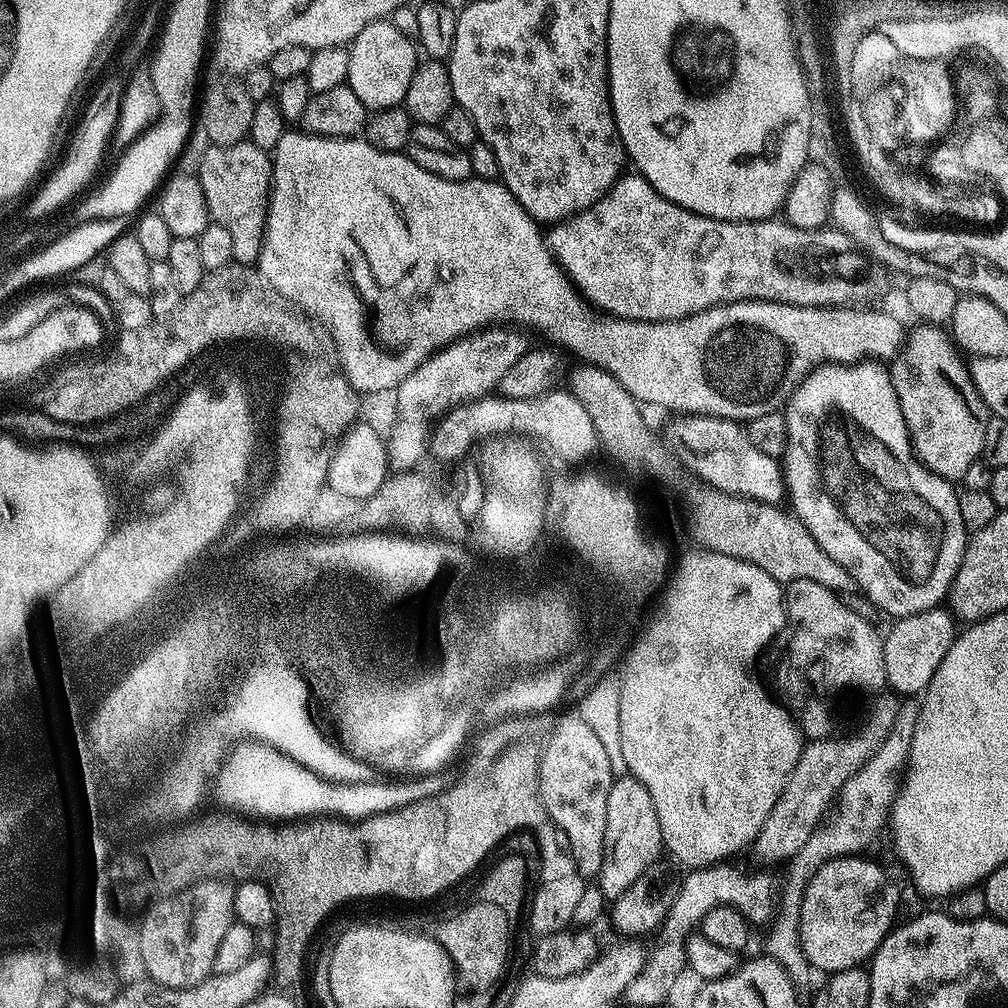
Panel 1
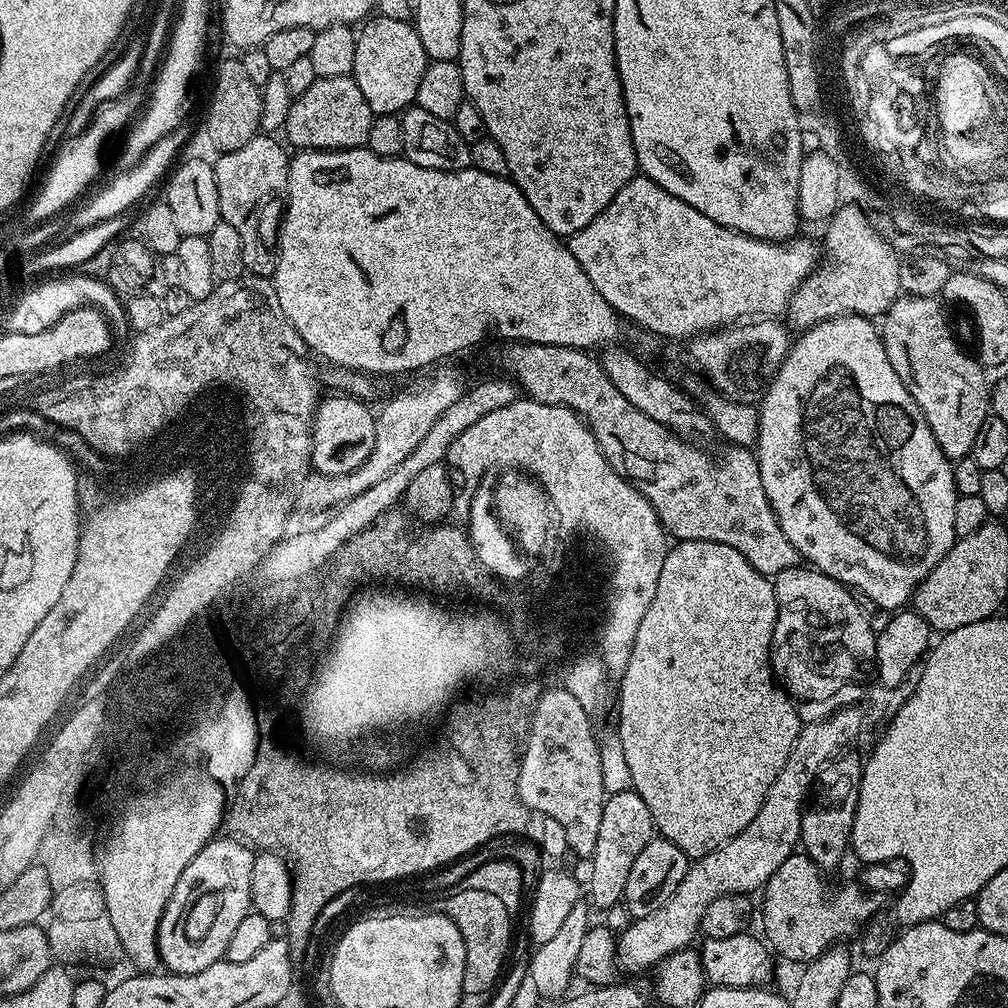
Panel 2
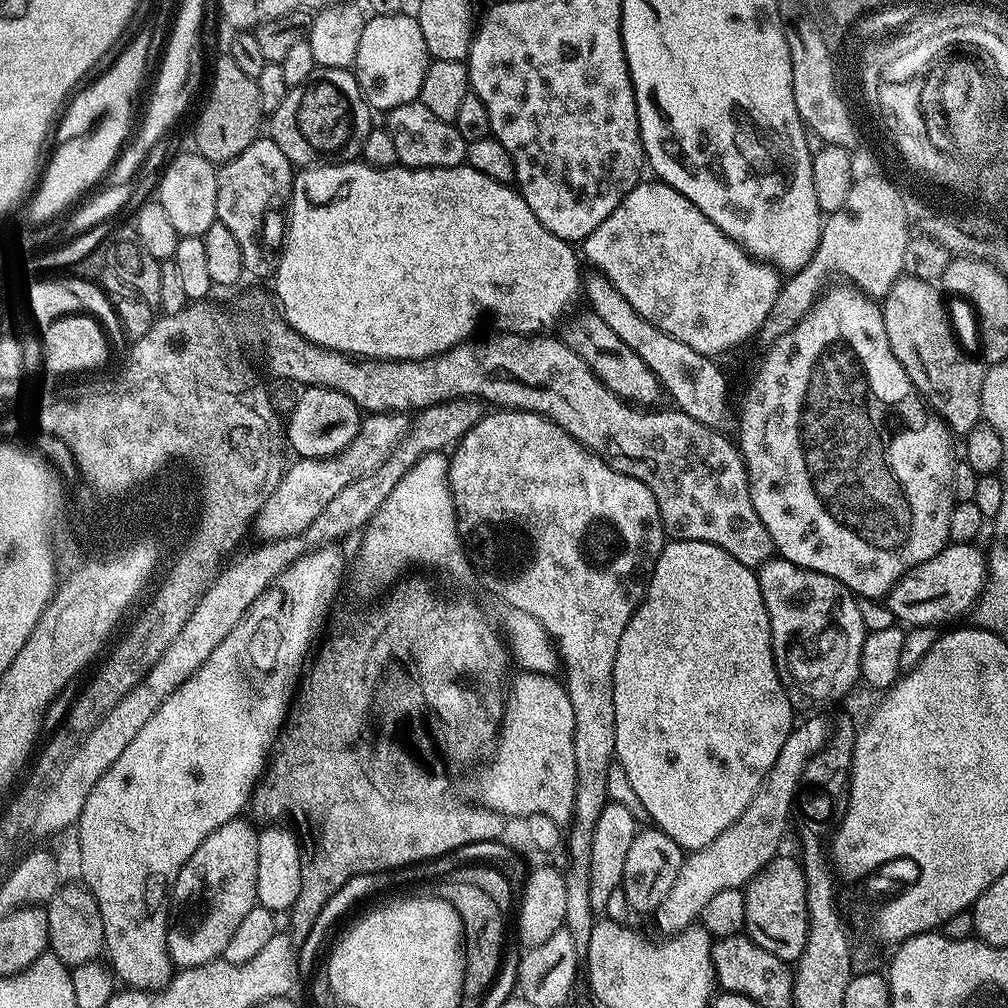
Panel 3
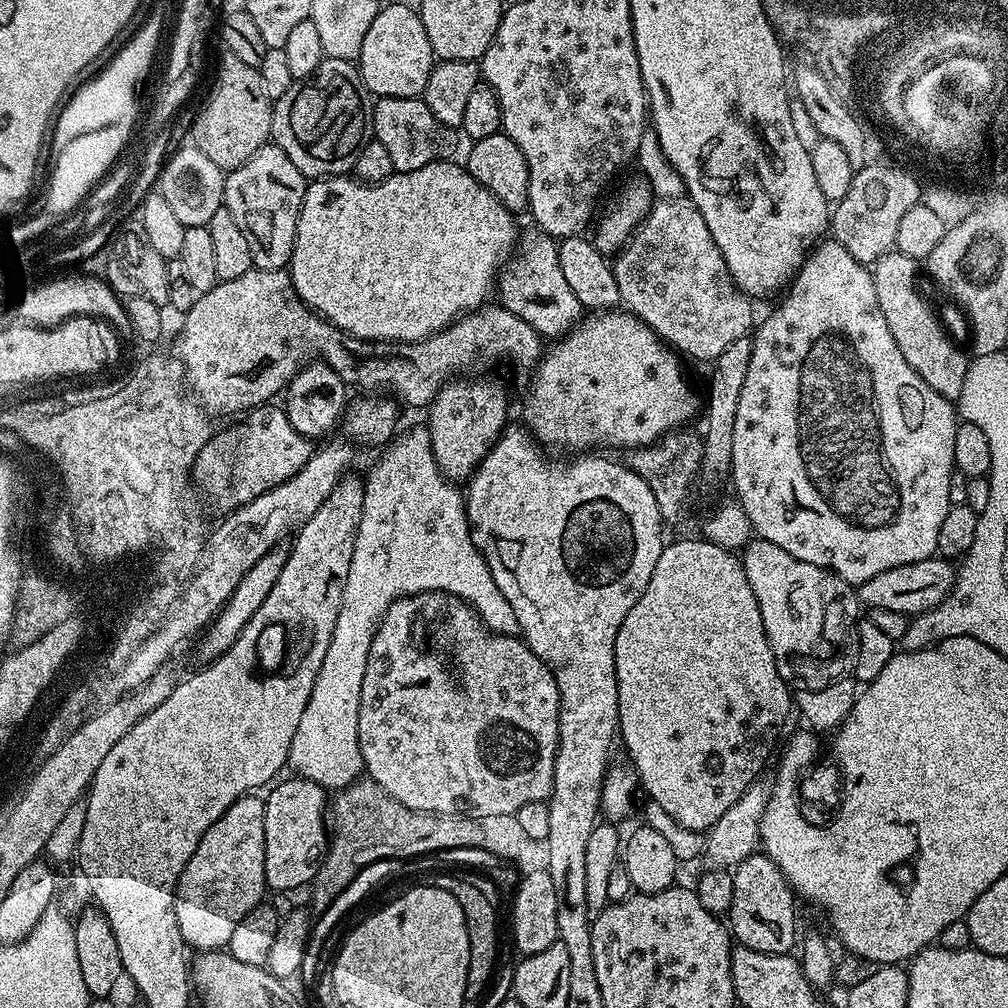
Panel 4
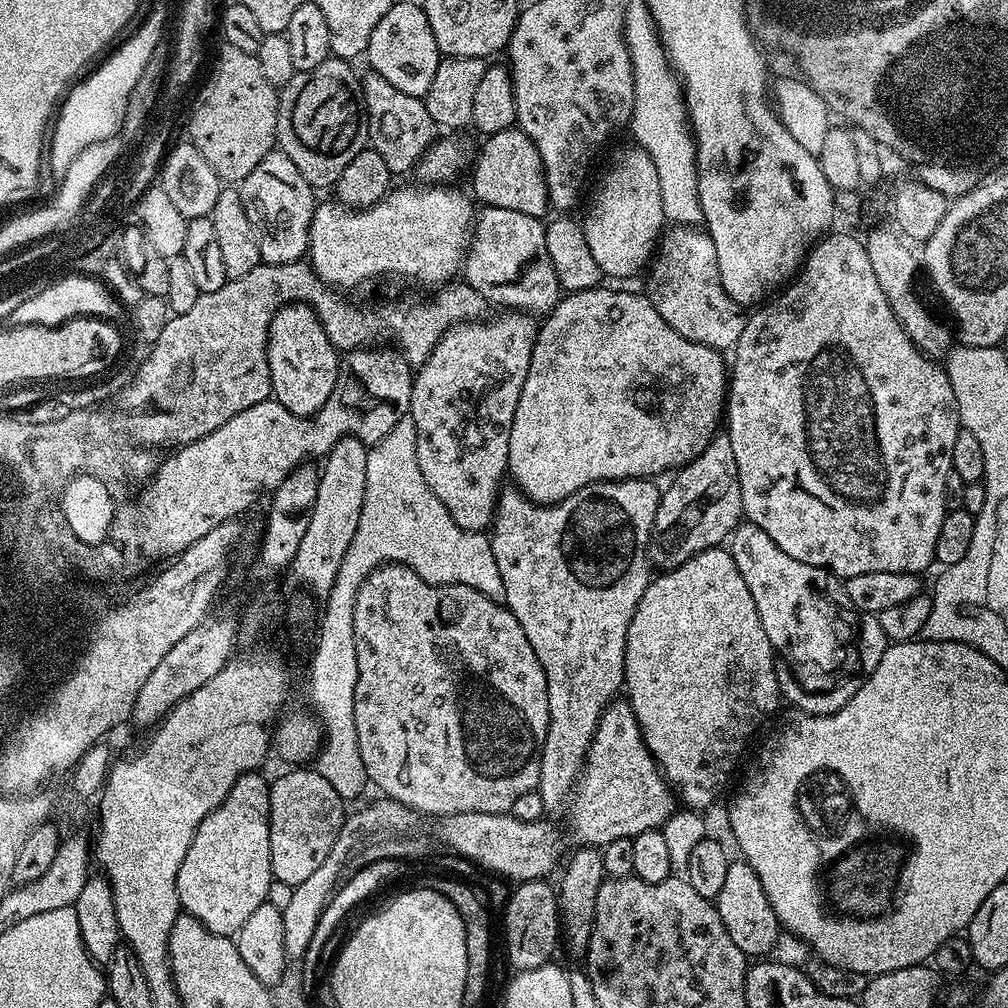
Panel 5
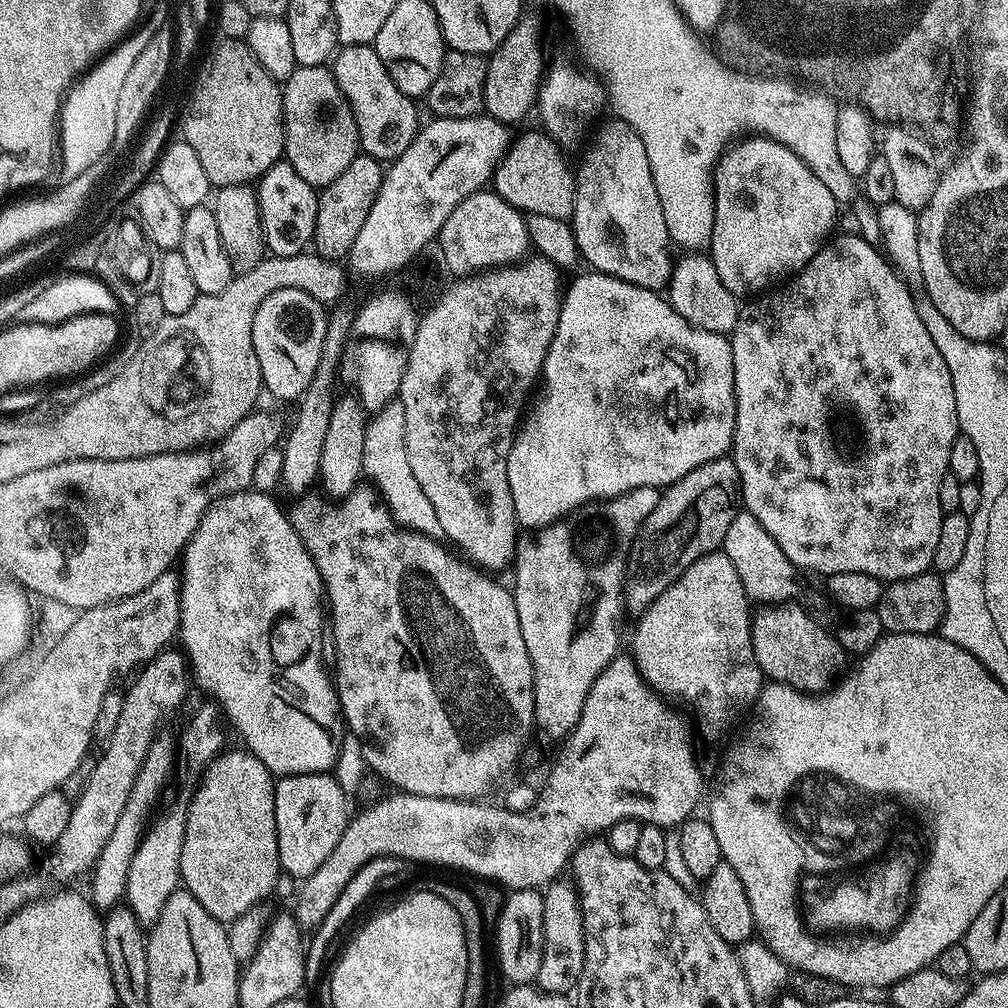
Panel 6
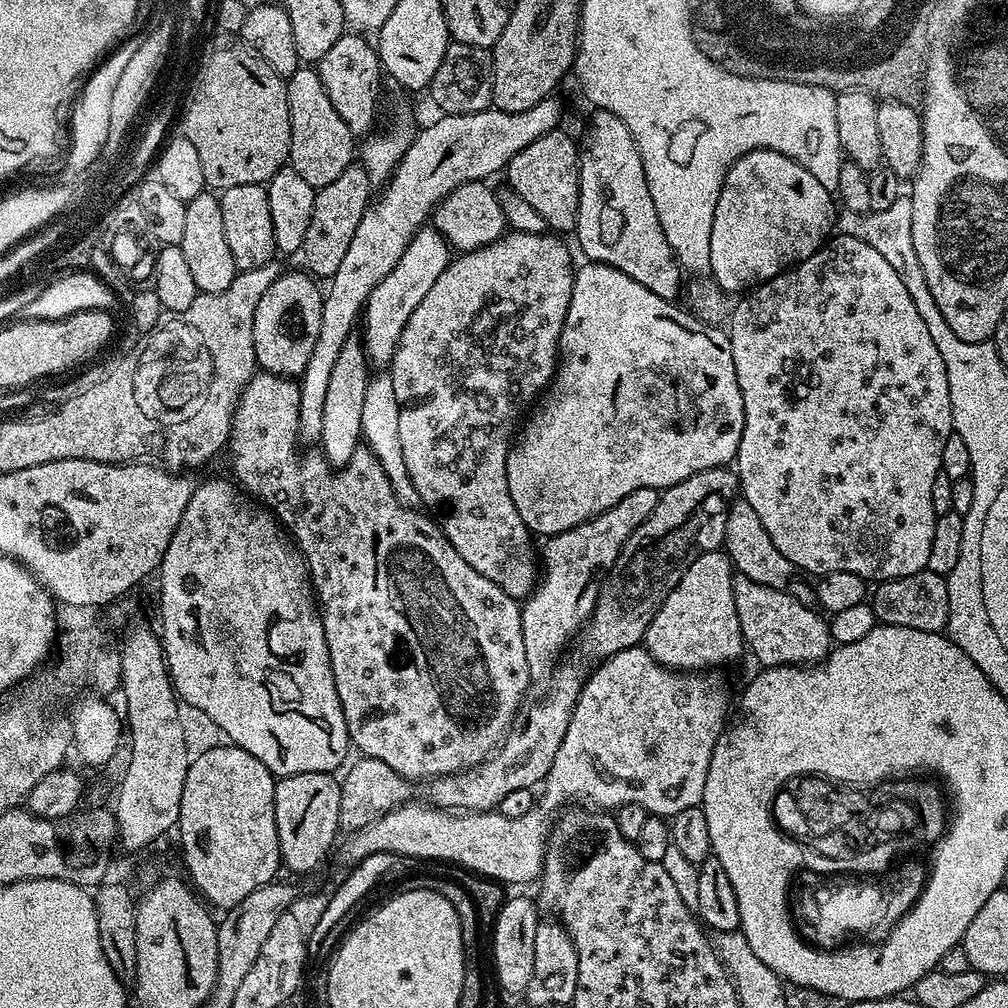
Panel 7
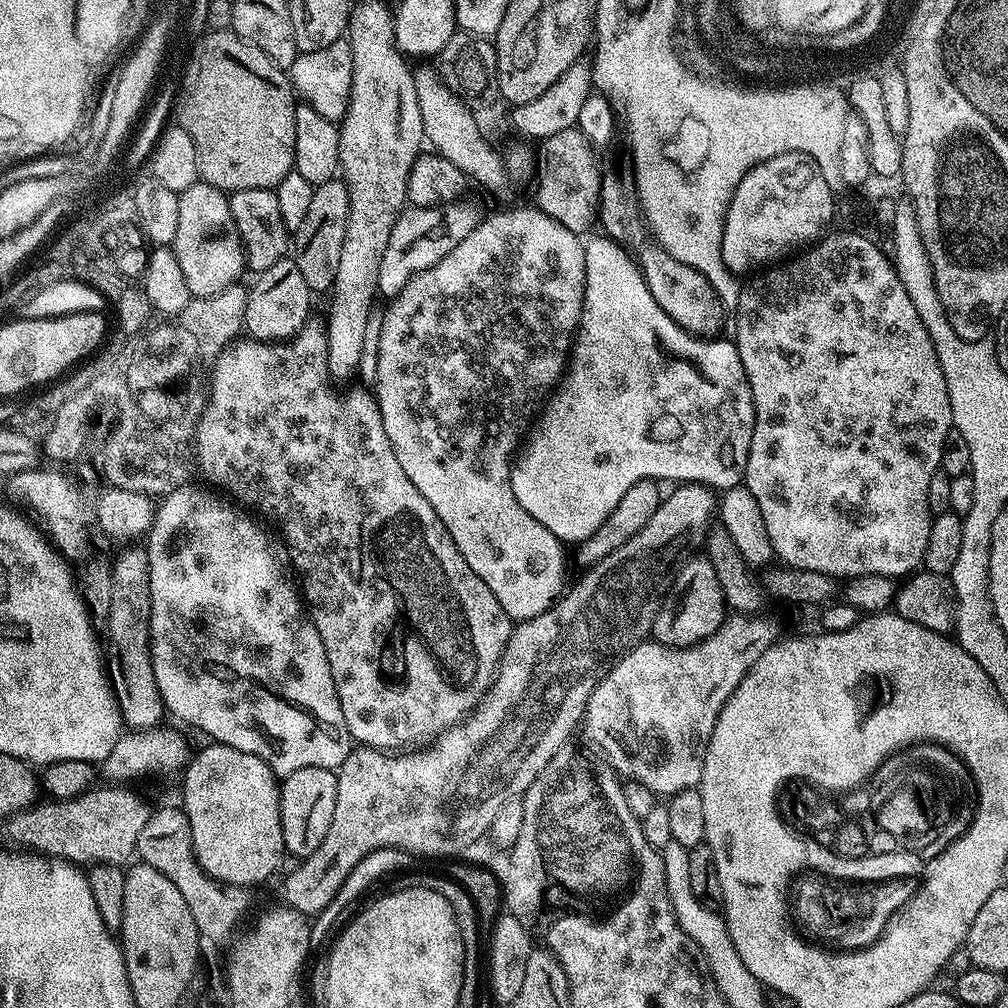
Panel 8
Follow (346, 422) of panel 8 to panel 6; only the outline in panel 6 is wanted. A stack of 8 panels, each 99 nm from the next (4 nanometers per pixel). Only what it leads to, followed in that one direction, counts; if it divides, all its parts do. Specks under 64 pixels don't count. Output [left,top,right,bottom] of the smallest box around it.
[290,486,535,802]

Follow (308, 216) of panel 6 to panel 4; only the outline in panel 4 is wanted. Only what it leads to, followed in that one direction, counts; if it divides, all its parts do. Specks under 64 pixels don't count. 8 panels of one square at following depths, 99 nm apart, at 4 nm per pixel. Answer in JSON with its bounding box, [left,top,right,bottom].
[222,142,305,270]

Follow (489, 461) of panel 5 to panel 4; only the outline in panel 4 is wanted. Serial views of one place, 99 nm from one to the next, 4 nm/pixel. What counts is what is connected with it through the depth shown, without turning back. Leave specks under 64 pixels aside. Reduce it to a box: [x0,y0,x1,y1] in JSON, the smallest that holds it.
[426,378,509,482]

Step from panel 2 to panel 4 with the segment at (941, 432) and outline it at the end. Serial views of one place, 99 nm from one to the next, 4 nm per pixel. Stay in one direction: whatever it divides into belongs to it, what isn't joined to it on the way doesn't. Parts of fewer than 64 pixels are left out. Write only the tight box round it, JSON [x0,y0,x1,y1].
[870,250,970,402]

